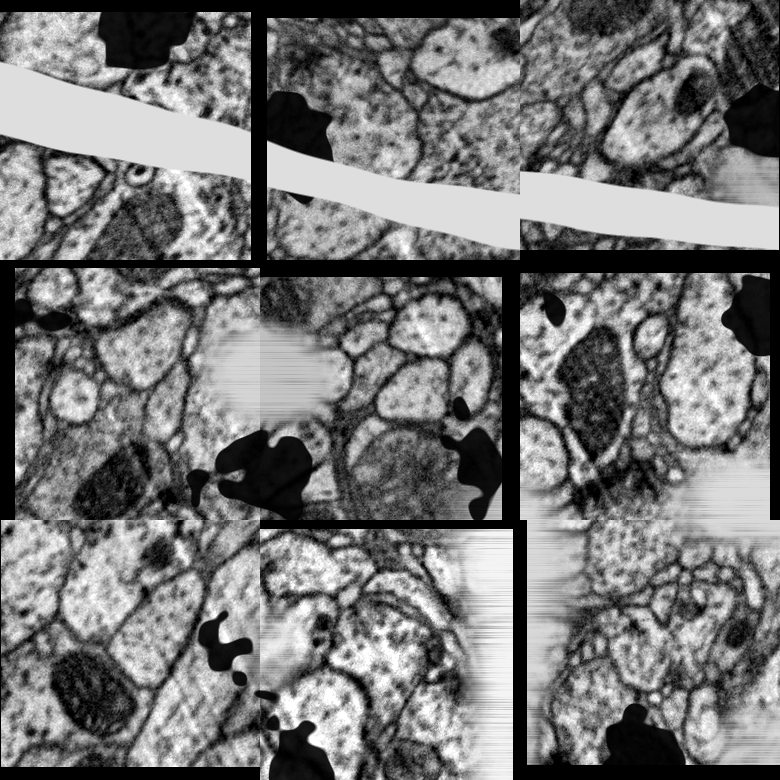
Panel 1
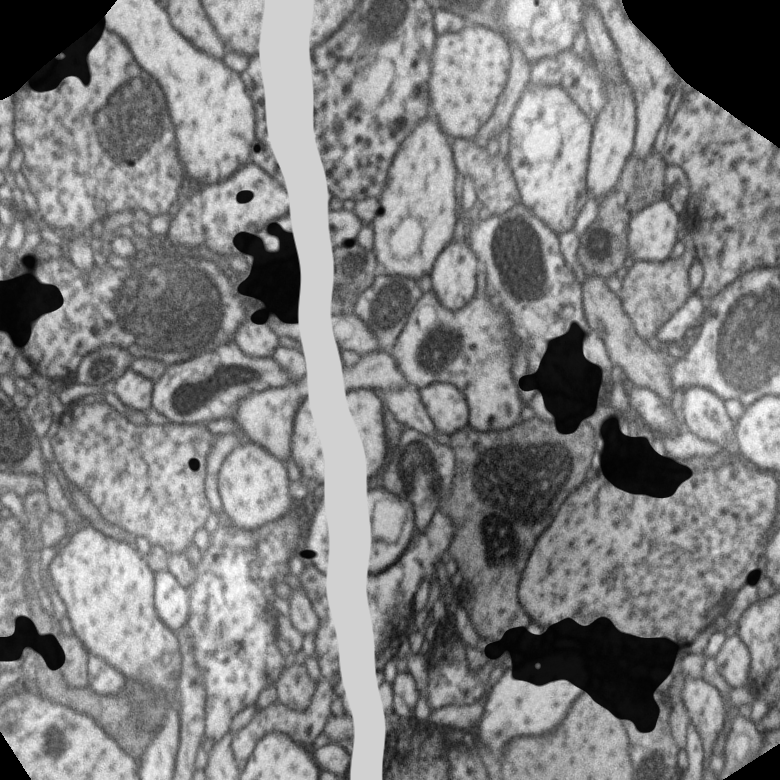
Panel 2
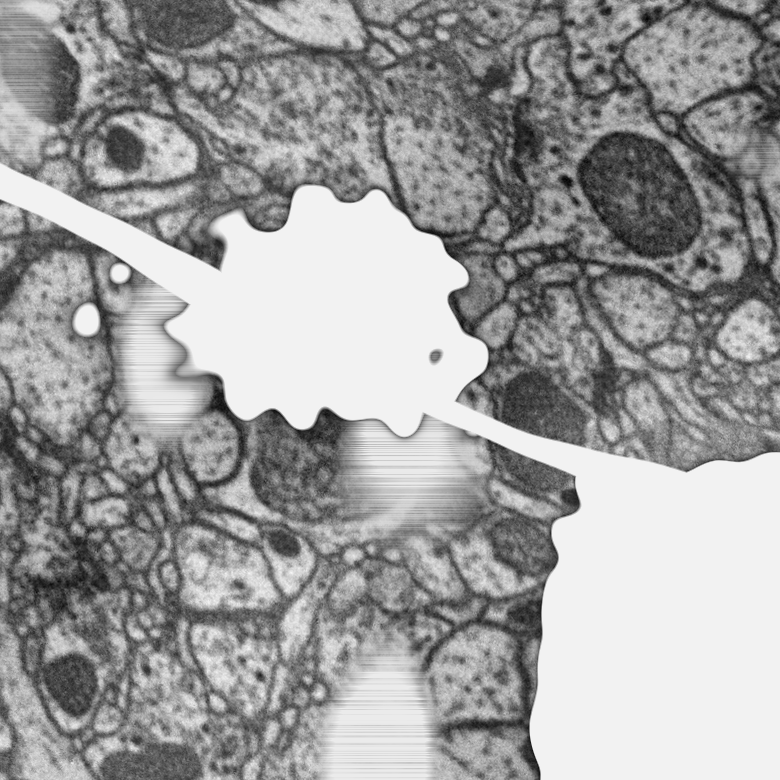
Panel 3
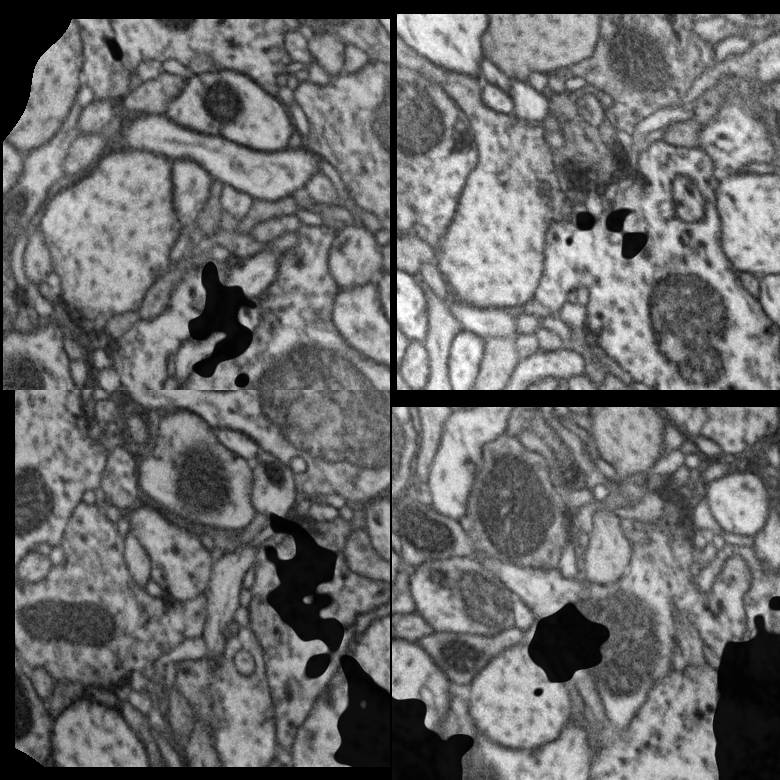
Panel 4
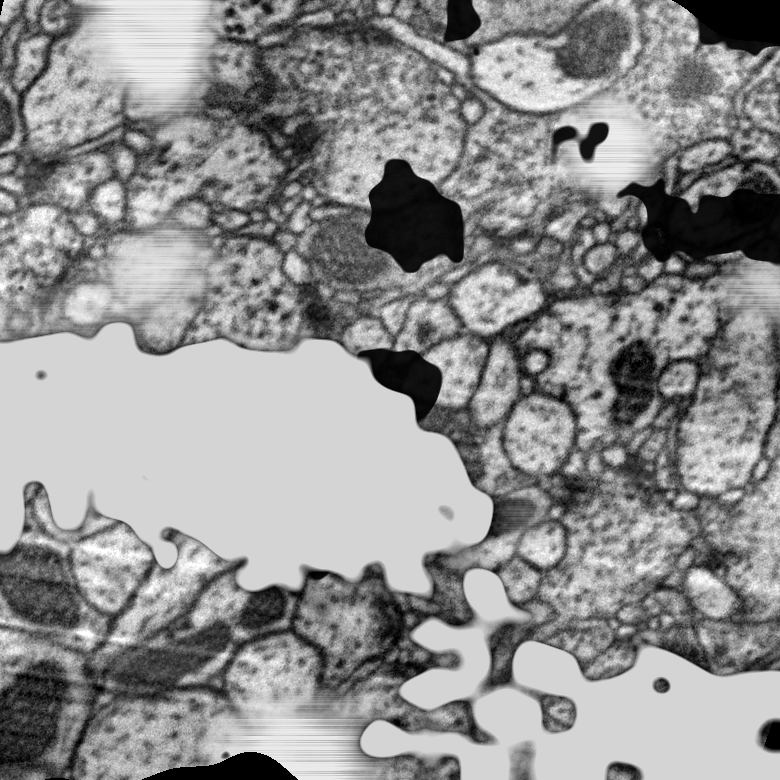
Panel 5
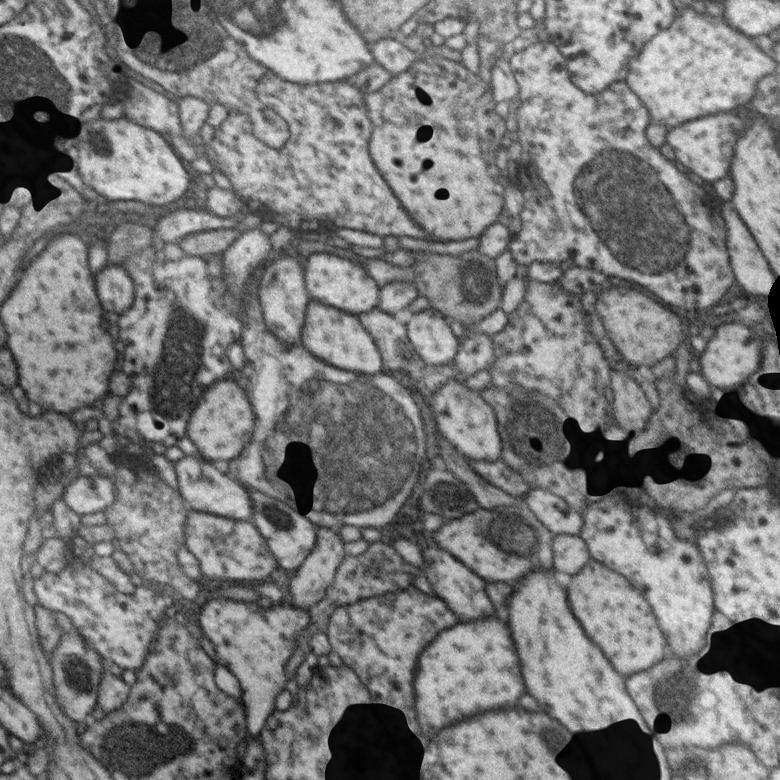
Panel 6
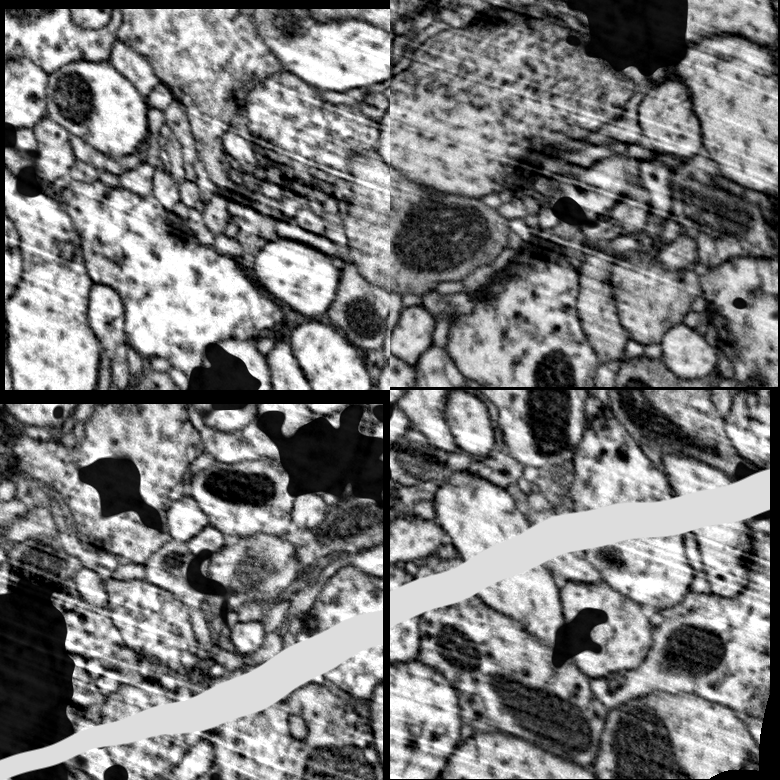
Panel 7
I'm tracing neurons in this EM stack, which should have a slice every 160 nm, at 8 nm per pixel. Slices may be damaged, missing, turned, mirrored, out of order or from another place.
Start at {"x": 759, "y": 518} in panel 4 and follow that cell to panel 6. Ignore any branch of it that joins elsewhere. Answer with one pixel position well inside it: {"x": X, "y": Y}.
{"x": 734, "y": 354}

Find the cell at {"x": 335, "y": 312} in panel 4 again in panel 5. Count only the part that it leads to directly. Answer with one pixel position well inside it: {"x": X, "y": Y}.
{"x": 447, "y": 376}

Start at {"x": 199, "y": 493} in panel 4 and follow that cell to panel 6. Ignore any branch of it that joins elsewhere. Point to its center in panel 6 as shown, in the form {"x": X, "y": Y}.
{"x": 229, "y": 550}

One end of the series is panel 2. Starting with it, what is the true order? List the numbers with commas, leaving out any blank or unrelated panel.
2, 7, 5, 1, 6, 3, 4

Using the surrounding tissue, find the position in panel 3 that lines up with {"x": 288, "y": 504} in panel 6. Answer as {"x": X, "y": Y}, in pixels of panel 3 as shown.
{"x": 281, "y": 521}

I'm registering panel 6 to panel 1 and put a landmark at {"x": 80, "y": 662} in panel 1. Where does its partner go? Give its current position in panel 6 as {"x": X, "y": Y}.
{"x": 694, "y": 645}

